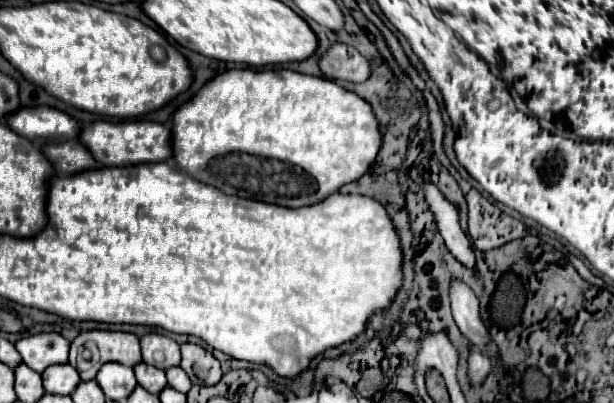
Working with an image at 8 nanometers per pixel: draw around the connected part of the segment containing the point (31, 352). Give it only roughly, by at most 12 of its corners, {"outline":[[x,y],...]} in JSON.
{"outline":[[60,333],[16,341],[34,371],[66,363],[70,341]]}

